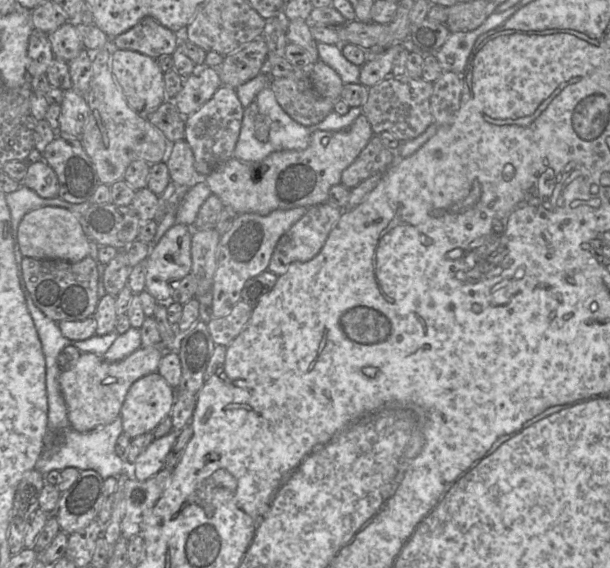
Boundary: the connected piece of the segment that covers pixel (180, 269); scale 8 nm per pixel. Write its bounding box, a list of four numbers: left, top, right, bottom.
[146,223,193,304]

